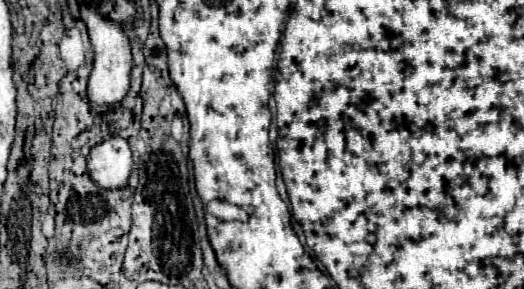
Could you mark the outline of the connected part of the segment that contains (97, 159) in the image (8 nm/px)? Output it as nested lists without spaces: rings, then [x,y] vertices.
[[[113,136],[93,148],[93,180],[103,188],[123,188],[127,184],[133,160],[127,140]]]

